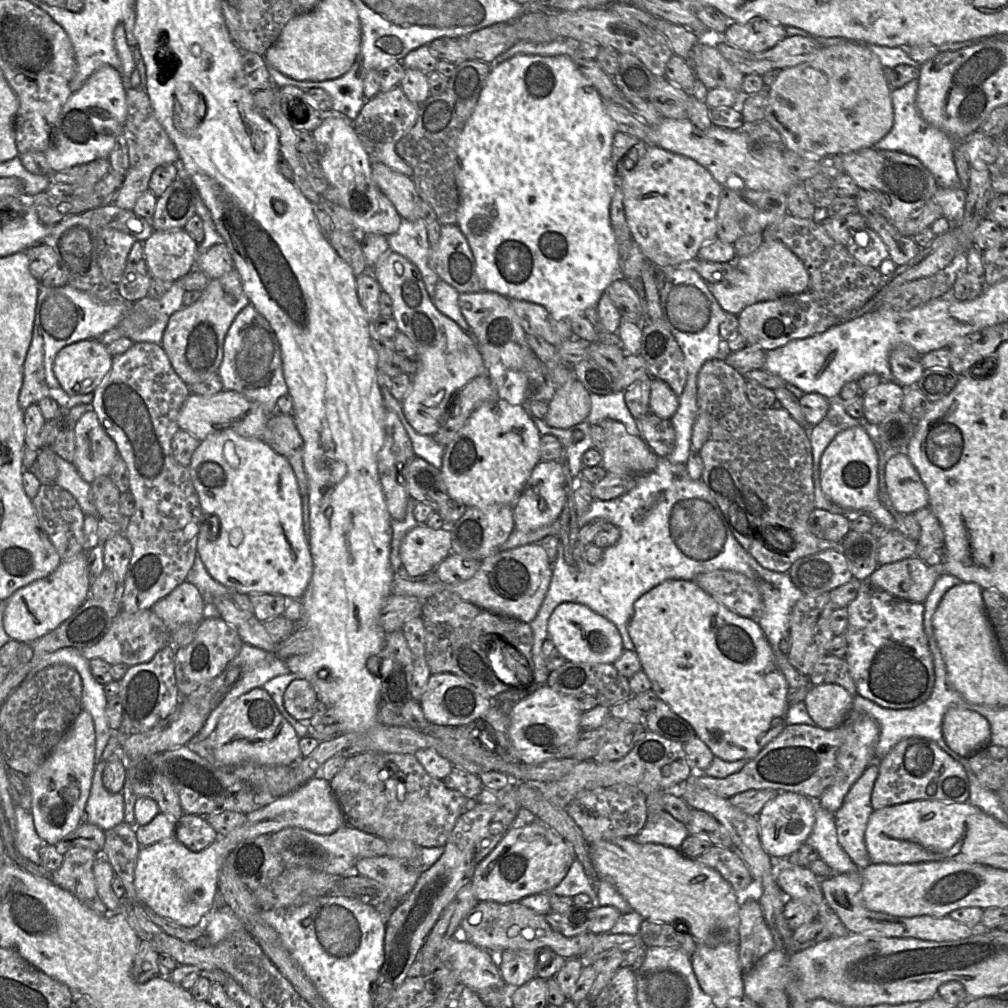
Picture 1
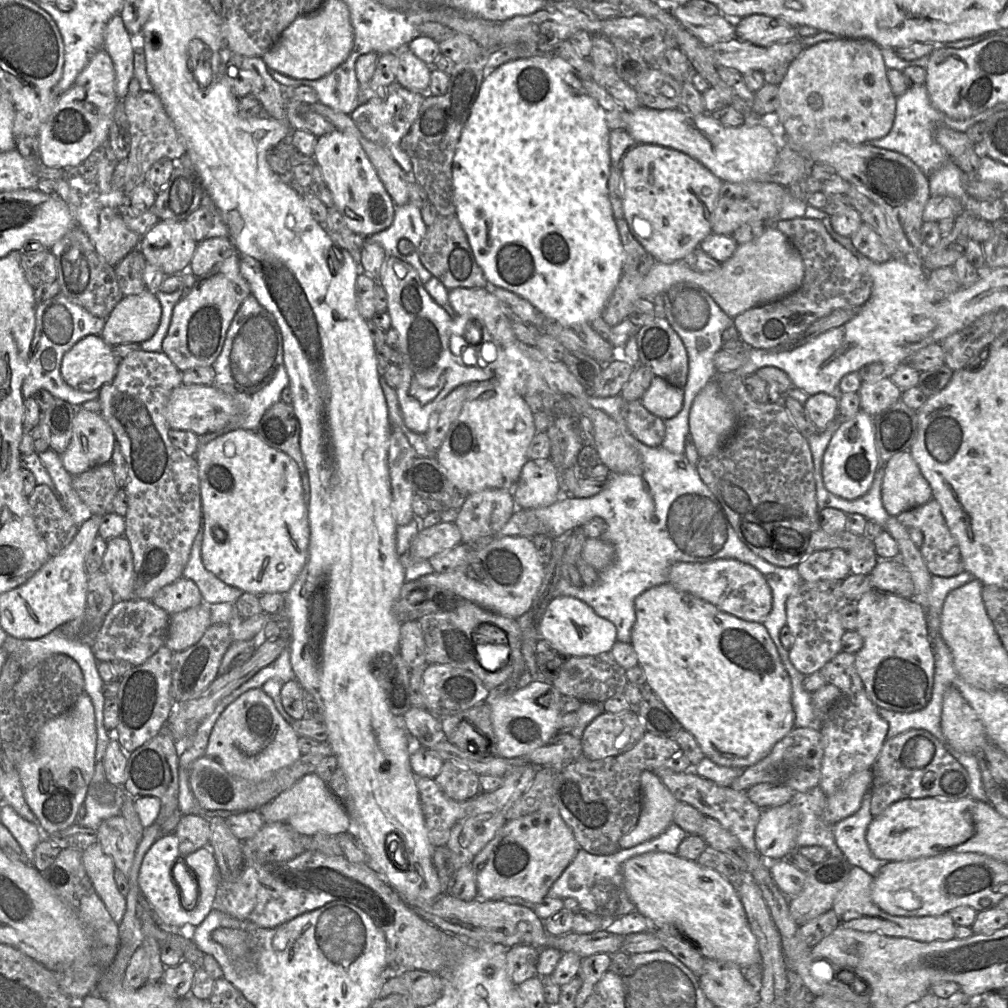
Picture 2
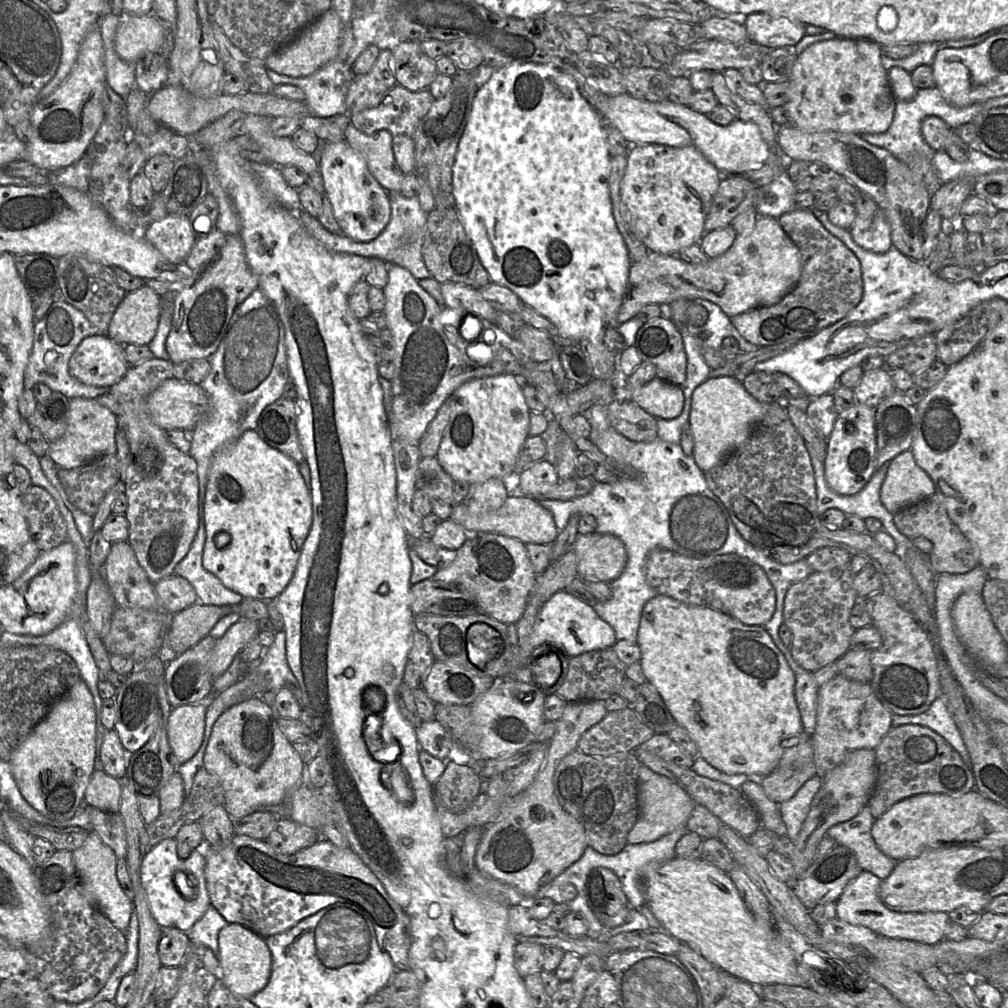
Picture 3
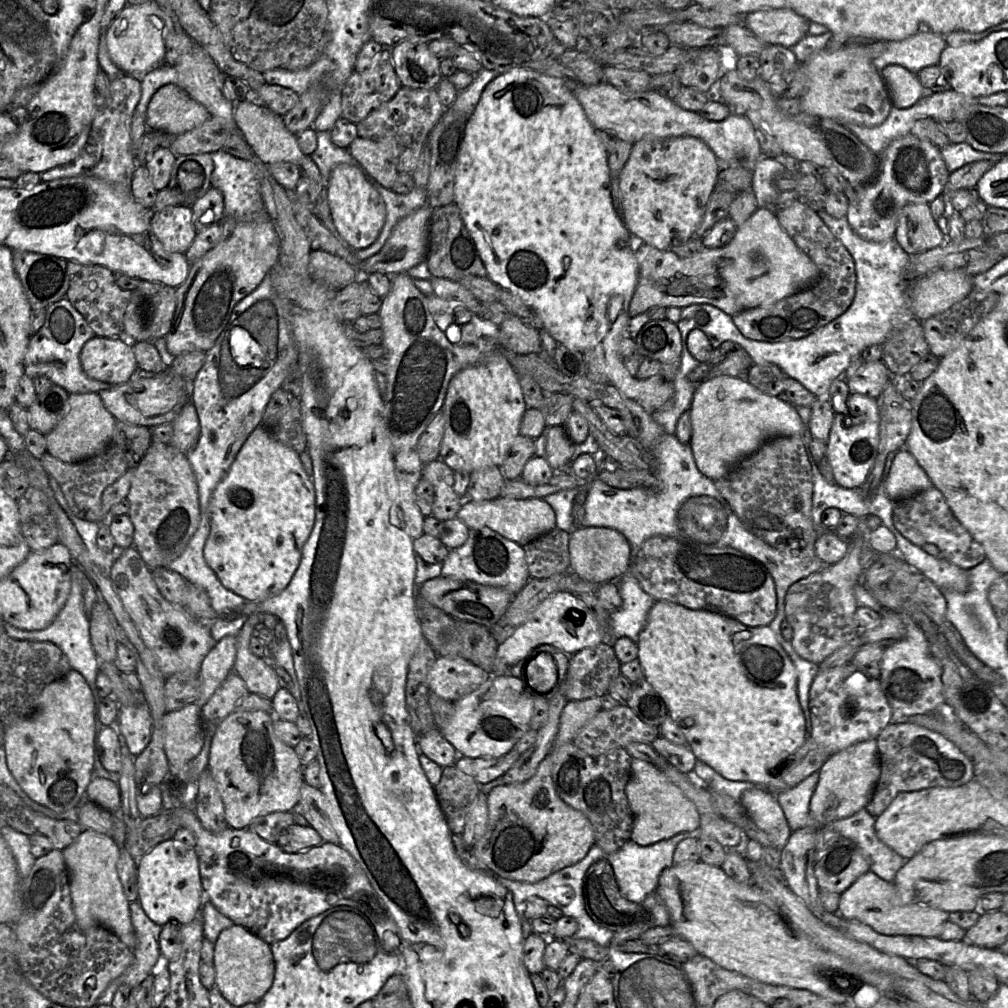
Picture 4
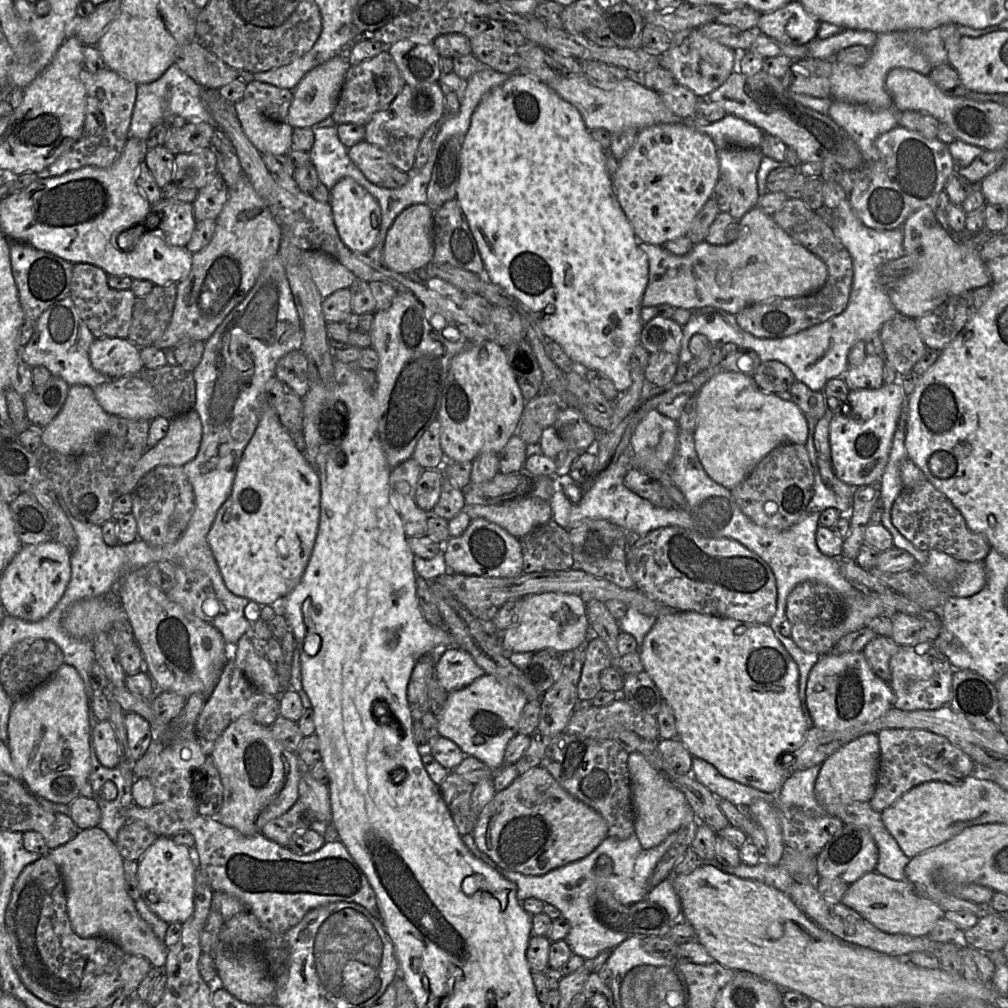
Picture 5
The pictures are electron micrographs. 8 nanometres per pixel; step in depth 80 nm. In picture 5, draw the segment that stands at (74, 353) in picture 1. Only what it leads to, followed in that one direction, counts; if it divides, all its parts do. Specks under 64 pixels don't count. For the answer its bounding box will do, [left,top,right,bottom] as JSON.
[89,338,144,378]

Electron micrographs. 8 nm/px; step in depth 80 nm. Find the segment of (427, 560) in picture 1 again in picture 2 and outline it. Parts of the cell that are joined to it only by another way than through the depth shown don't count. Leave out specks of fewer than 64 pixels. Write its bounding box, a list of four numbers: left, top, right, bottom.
[409,522,461,560]

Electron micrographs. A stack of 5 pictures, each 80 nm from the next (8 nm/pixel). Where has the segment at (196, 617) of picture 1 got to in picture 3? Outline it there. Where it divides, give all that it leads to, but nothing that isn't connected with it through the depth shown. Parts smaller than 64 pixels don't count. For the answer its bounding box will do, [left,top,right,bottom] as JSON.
[154,574,198,615]

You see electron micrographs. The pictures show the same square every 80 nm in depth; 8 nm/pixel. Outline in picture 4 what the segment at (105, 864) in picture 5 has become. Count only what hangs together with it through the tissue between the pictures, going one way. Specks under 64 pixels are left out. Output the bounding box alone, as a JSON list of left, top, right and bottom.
[62,830,136,950]

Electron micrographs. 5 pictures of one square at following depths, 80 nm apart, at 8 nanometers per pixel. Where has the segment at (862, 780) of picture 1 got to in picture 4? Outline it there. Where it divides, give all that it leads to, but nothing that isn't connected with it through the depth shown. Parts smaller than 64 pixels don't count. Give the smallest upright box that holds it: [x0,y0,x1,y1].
[828,808,906,882]

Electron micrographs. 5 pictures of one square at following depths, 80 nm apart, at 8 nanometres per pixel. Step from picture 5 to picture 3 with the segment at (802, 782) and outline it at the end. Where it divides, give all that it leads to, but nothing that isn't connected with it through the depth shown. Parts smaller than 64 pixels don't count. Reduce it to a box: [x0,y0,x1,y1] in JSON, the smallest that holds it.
[779,775,822,840]

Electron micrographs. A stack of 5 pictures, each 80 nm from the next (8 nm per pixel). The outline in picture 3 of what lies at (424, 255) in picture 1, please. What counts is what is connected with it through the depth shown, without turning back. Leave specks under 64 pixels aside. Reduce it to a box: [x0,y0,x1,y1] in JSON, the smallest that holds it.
[298,192,433,280]

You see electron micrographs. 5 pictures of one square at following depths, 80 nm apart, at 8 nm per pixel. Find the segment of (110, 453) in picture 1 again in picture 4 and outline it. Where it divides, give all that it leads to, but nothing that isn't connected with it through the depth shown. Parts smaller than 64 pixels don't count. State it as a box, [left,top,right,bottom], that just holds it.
[46,392,116,463]

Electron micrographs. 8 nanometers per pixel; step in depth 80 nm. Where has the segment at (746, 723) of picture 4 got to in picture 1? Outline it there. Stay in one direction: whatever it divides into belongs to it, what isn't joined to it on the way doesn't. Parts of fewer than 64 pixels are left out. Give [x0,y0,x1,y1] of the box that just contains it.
[627,580,791,762]

